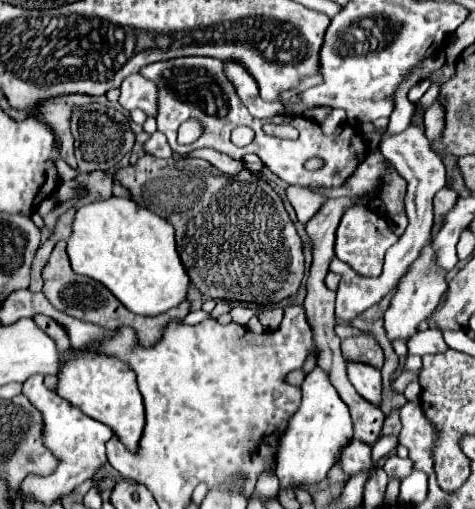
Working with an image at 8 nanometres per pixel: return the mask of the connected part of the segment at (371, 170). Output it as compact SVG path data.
M372 150L364 162L356 168L356 174L352 174L352 178L348 178L342 186L336 186L336 188L308 188L310 192L316 192L316 194L322 194L326 198L338 198L338 196L364 196L366 192L370 190L376 190L380 186L380 178L382 178L382 172L384 172L384 156L380 156L378 150Z

